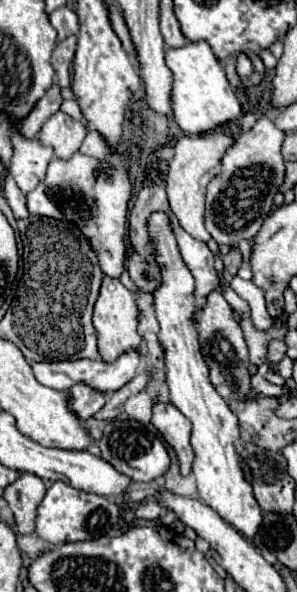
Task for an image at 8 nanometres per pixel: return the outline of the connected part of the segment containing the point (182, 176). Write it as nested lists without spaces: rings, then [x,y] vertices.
[[[225,128],[209,130],[207,134],[199,136],[183,136],[175,146],[175,158],[169,162],[169,174],[167,174],[167,196],[171,210],[179,218],[179,224],[185,232],[189,232],[197,240],[211,240],[211,234],[207,234],[203,226],[203,214],[205,214],[205,188],[219,174],[221,158],[227,148],[231,148],[231,142],[235,142],[233,134],[229,134]]]

